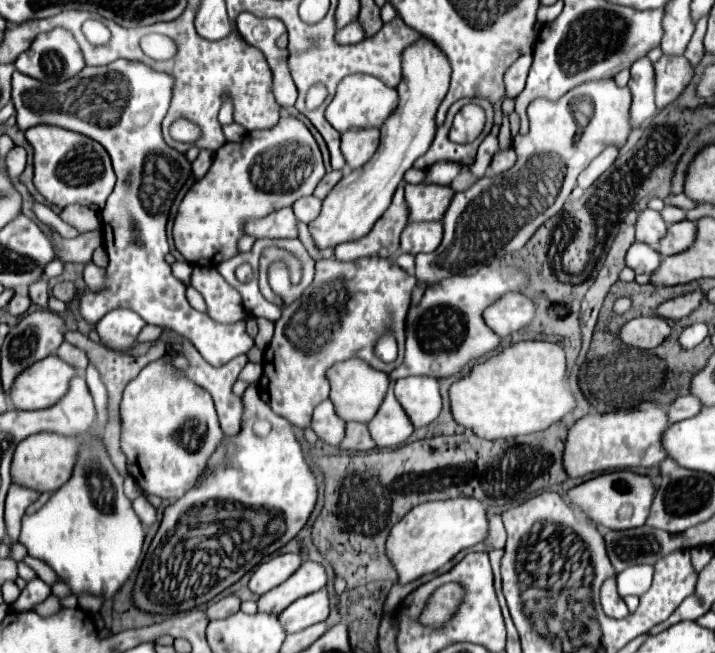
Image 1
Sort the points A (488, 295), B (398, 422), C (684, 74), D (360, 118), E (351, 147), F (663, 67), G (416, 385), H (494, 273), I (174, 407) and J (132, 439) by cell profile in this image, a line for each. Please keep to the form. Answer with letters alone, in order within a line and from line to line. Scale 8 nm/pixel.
A H
B
C F
D
E
G
I J

